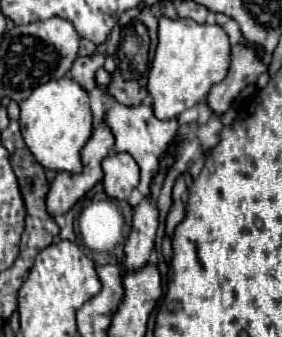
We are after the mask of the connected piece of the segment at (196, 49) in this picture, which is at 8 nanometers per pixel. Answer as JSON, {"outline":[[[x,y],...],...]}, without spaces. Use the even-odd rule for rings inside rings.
{"outline":[[[189,18],[159,22],[159,44],[149,70],[147,90],[153,98],[153,110],[159,120],[177,118],[183,110],[205,100],[209,88],[221,82],[229,70],[231,44],[225,30],[217,24],[197,24]]]}

